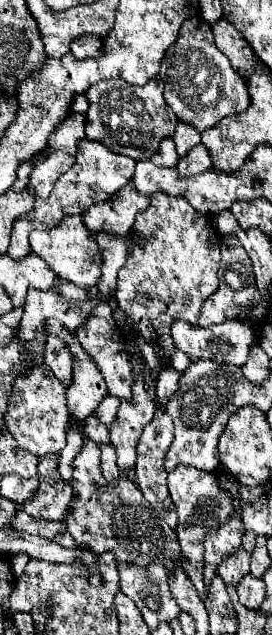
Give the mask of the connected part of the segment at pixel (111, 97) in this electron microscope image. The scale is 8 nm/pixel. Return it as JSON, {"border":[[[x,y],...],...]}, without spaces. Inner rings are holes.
{"border":[[[159,76],[145,86],[129,84],[125,80],[103,80],[91,86],[85,96],[89,100],[89,110],[85,114],[85,138],[103,142],[113,152],[129,156],[137,162],[149,160],[151,152],[159,148],[163,138],[171,136],[177,124],[175,112],[171,112],[163,100],[163,80]]]}

